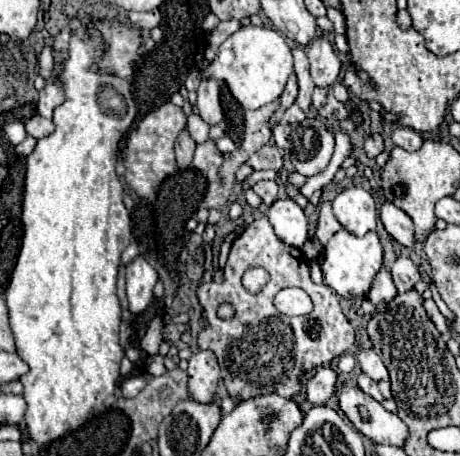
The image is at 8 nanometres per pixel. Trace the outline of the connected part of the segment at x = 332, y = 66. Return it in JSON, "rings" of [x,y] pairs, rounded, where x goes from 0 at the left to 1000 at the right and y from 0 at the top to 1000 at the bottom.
{"rings":[[[707,83],[680,88],[667,101],[667,127],[676,136],[676,171],[685,189],[724,189],[741,154],[741,136],[724,110],[724,96]]]}

